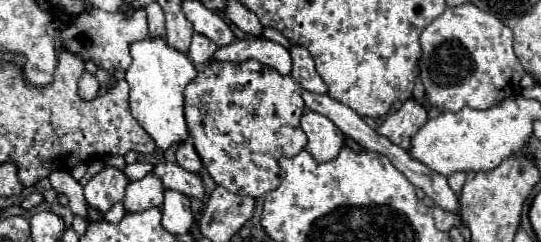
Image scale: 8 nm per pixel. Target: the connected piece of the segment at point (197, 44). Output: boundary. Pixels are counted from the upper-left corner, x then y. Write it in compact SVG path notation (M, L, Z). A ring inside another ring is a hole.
M194 33L192 37L192 43L190 43L190 49L188 49L188 57L192 59L194 65L202 65L206 61L212 59L212 55L216 53L216 43L212 43L208 37L200 35L200 33Z

